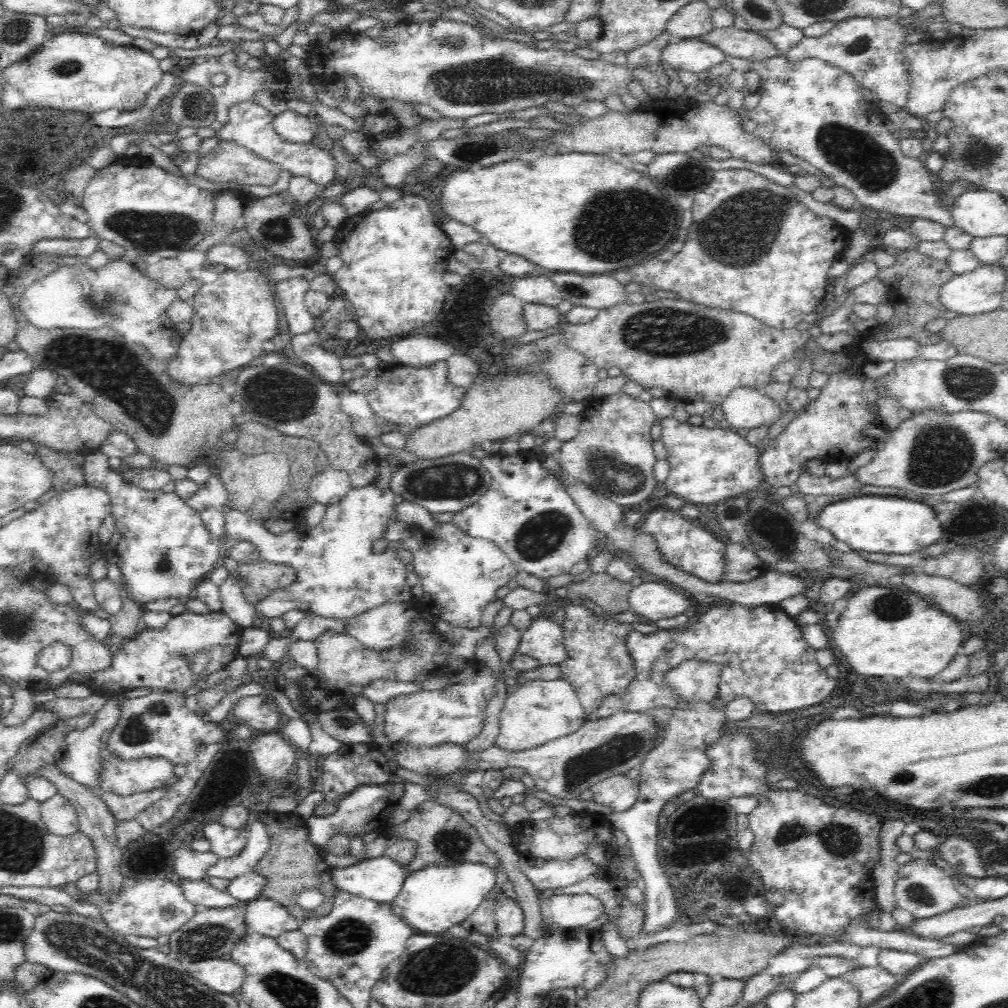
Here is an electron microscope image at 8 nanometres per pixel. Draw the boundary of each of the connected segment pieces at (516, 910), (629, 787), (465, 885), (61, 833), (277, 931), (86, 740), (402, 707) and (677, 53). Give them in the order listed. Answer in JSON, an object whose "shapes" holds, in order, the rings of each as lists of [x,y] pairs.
{"shapes":[[[[500,893],[496,898],[494,913],[500,938],[507,940],[523,933],[523,911],[515,898]]],[[[618,775],[598,782],[592,787],[592,792],[592,800],[601,804],[602,808],[620,814],[634,806],[638,798],[638,785],[635,780]]],[[[465,863],[456,867],[430,866],[407,876],[391,908],[414,932],[430,932],[430,935],[447,933],[450,928],[461,925],[474,915],[496,880],[496,872],[482,863]]],[[[60,793],[40,803],[40,816],[46,830],[54,836],[66,838],[79,831],[76,807]]],[[[264,897],[247,904],[246,923],[250,932],[270,938],[277,938],[282,932],[300,928],[296,919],[284,906]]],[[[107,700],[100,712],[96,712],[94,724],[86,729],[74,729],[64,738],[64,745],[57,753],[55,765],[74,782],[82,784],[88,788],[95,788],[97,785],[97,774],[100,770],[102,755],[105,746],[107,733],[113,727],[118,718],[118,703],[115,700]]],[[[483,665],[477,666],[477,673],[468,684],[447,685],[436,690],[422,689],[385,702],[384,736],[388,742],[403,744],[414,750],[428,750],[442,744],[465,747],[482,732],[487,704],[496,682],[491,670]]],[[[678,39],[670,43],[667,50],[662,51],[662,59],[665,67],[673,73],[686,70],[706,77],[710,69],[721,64],[726,58],[722,51],[714,49],[712,45],[701,40]]]]}

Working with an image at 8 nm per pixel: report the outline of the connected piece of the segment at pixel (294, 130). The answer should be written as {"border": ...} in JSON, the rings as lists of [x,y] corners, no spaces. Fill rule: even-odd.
{"border":[[[290,109],[284,110],[272,119],[274,132],[284,142],[308,144],[312,142],[310,116],[305,117]]]}

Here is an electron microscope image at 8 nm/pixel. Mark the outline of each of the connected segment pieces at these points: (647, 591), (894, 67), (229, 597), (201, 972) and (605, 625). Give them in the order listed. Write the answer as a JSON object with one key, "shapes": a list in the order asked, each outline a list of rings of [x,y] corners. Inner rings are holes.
{"shapes":[[[[643,582],[628,592],[629,610],[651,621],[676,616],[686,610],[690,600],[664,584]]],[[[850,18],[836,23],[828,34],[818,38],[803,36],[784,56],[789,60],[814,57],[838,66],[851,74],[862,88],[871,90],[875,102],[883,104],[886,110],[900,110],[906,104],[908,92],[906,65],[900,55],[900,50],[906,45],[903,45],[901,40],[913,30],[889,18]]],[[[228,576],[219,586],[219,595],[222,599],[221,611],[243,629],[250,628],[256,607],[246,600],[237,579]]],[[[231,958],[202,960],[202,962],[186,964],[186,969],[192,978],[225,995],[236,992],[243,977],[240,965]]],[[[568,602],[563,624],[563,643],[568,658],[559,664],[560,679],[570,682],[574,687],[584,711],[593,717],[603,698],[610,694],[620,694],[632,682],[634,676],[632,658],[628,654],[625,638],[633,631],[632,623],[620,623],[607,616],[592,613],[592,606],[584,602]]]]}

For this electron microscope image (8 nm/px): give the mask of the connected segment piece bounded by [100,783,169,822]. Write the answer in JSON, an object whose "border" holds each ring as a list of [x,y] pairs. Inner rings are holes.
{"border":[[[166,784],[163,788],[132,794],[132,796],[116,796],[115,794],[101,794],[100,798],[110,807],[110,811],[119,820],[133,819],[134,815],[144,807],[150,806],[156,799],[159,799],[167,789]]]}

